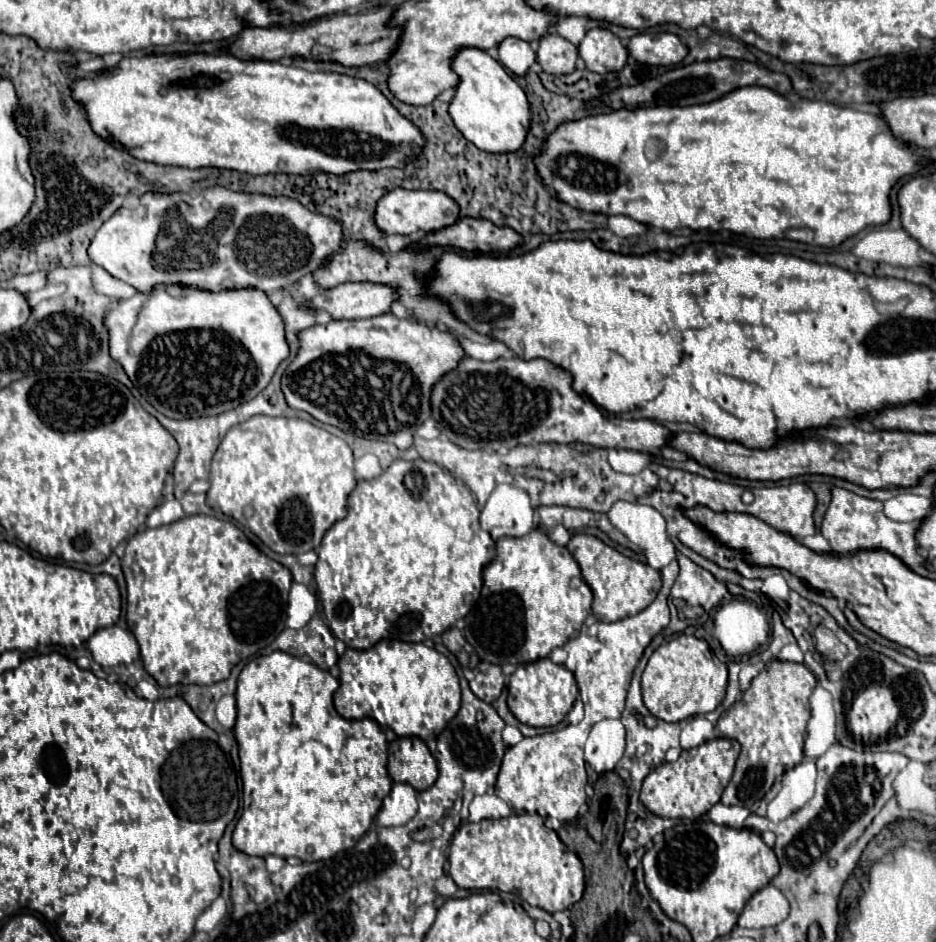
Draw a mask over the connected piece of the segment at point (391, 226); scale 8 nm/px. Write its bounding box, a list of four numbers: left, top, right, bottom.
[373,189,459,235]

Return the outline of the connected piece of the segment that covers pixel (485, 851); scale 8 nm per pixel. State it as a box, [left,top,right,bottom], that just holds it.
[449,815,585,913]

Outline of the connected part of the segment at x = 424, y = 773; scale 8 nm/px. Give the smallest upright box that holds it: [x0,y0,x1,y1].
[387,737,437,791]

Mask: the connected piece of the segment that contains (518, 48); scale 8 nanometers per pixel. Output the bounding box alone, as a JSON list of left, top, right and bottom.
[499,37,537,77]

